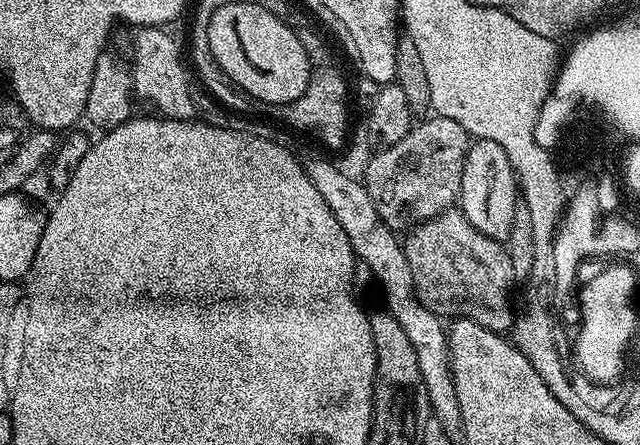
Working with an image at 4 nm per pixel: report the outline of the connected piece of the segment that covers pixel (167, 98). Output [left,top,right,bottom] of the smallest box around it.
[131,27,199,120]

